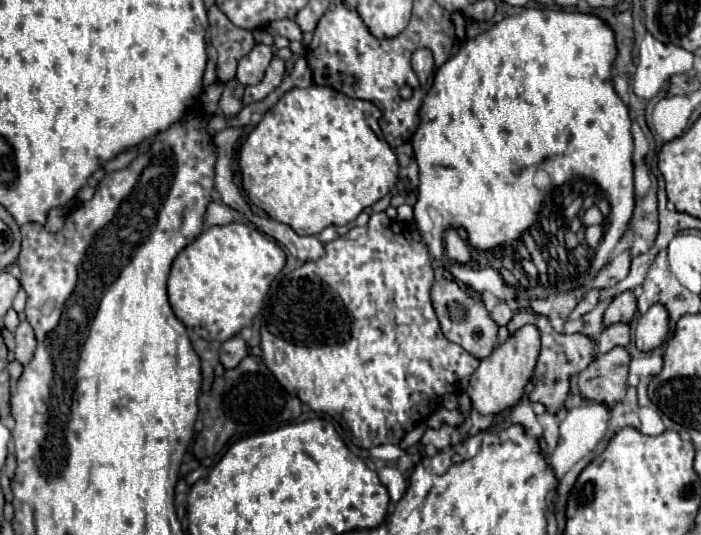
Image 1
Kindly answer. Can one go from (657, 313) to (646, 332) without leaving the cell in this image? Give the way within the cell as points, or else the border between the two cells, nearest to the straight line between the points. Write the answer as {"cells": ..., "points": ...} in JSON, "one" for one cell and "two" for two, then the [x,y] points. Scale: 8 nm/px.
{"cells":"one","points":[[648,325]]}

